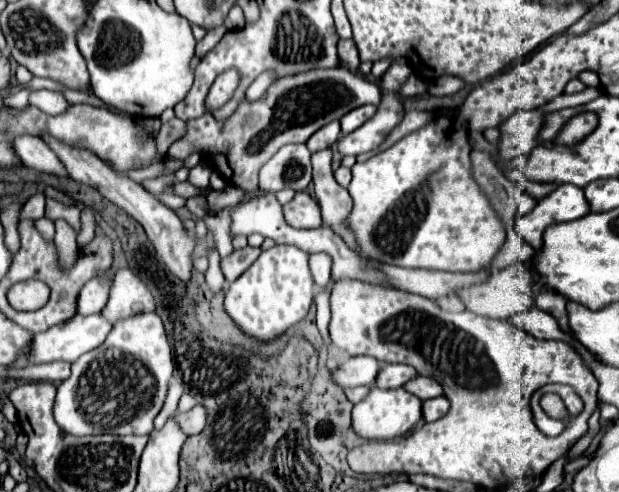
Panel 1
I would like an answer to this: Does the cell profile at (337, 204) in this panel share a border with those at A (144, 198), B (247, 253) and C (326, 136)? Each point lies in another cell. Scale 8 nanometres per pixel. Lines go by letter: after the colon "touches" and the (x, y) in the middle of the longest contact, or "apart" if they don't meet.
A: apart
B: apart
C: touches (322, 149)

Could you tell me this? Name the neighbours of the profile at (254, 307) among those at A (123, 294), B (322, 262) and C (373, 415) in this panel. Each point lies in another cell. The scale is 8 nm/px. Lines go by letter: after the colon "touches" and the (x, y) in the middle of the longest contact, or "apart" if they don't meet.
A: apart
B: touches (311, 274)
C: apart

